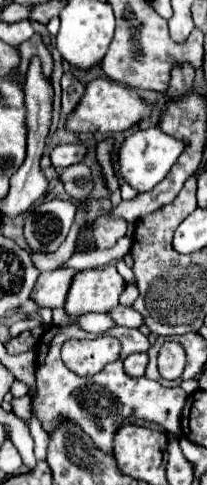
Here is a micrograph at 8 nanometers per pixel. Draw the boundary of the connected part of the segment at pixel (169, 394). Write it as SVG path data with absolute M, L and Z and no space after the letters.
M50 325L44 331L44 335L40 337L38 369L36 369L38 395L34 401L34 409L36 409L36 415L40 417L44 429L52 431L58 417L68 417L70 421L76 421L100 449L104 449L108 453L112 453L112 435L116 433L120 423L124 419L128 419L130 415L156 423L160 427L166 427L170 433L182 433L180 419L182 419L182 409L184 409L184 403L188 397L184 393L184 389L182 387L162 387L158 381L150 381L146 377L134 379L122 371L122 361L128 353L148 351L148 347L150 347L148 337L136 329L126 329L126 327L112 327L106 331L106 335L116 337L120 341L120 345L122 345L120 357L116 361L108 363L100 373L96 373L88 379L78 377L76 373L72 373L70 369L66 369L62 365L60 347L66 339L94 339L98 335L86 333L76 325L70 325L70 327Z

